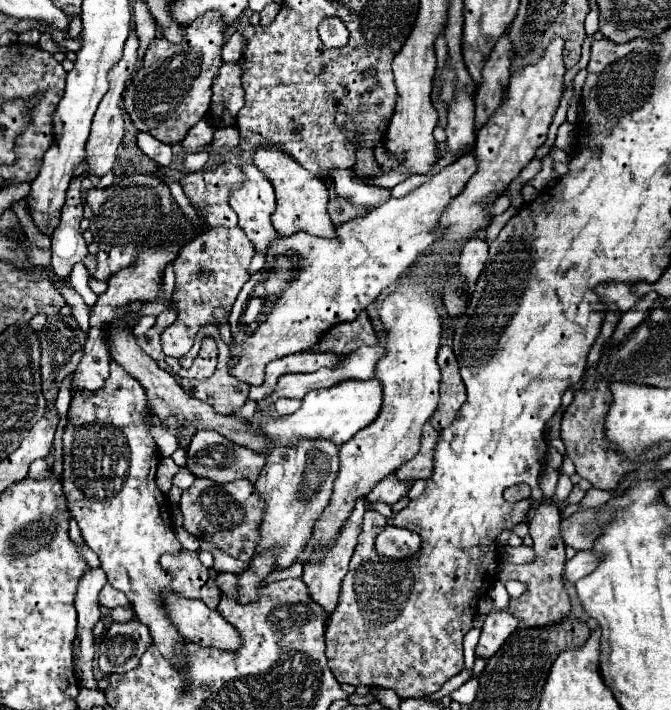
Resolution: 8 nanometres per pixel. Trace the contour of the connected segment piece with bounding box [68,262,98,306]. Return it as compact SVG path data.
M78 262L74 268L72 268L72 274L68 276L68 282L72 284L72 288L86 300L88 306L94 306L96 300L98 300L98 294L94 294L88 286L88 268L84 268L82 262Z

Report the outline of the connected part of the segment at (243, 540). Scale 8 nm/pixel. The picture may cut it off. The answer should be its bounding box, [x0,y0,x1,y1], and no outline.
[180,478,264,562]

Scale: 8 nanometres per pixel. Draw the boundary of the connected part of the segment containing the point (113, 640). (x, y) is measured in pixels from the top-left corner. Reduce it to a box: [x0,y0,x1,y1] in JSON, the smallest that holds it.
[98,618,150,674]

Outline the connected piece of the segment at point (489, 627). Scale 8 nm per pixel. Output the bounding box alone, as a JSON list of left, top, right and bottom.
[476,608,520,658]

